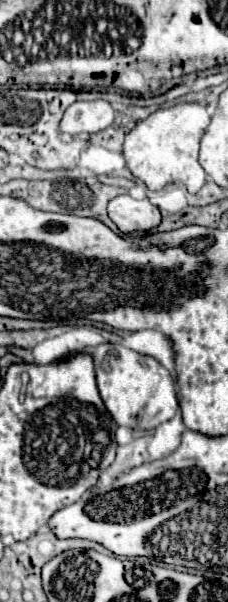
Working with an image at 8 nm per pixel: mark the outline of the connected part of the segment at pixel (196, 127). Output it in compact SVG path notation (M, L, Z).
M177 103L157 109L139 121L125 137L123 155L129 171L141 179L151 191L159 191L169 183L181 183L189 193L197 193L205 185L205 171L197 161L201 133L207 129L211 115L203 103Z

